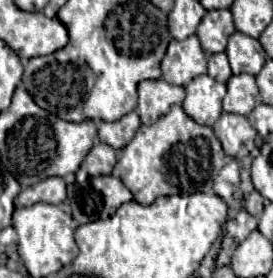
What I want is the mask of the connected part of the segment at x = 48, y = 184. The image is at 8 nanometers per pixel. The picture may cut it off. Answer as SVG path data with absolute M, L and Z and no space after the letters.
M47 178L43 182L37 182L35 186L25 188L19 196L17 202L21 206L33 206L37 202L47 202L47 204L61 204L65 200L65 182L63 178Z

